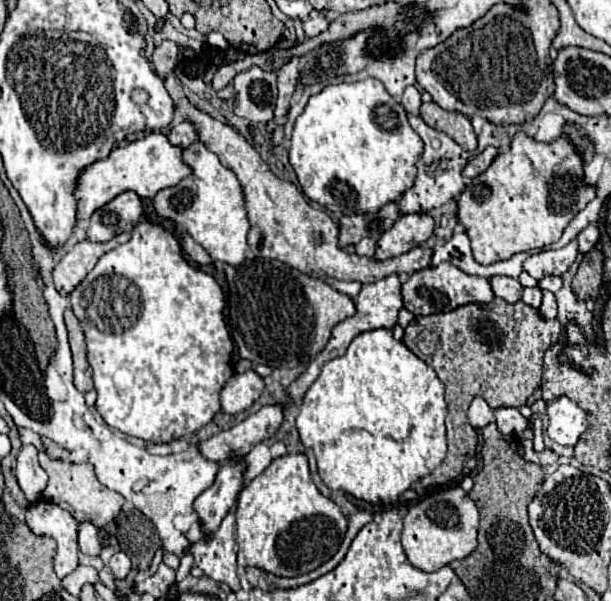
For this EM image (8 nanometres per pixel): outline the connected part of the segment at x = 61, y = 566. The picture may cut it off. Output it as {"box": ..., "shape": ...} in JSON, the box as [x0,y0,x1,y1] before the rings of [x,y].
{"box":[27,500,79,576],"shape":[[[39,500],[27,506],[27,526],[37,536],[51,536],[57,542],[55,572],[67,576],[77,566],[77,528],[79,522],[63,508],[49,500]]]}

